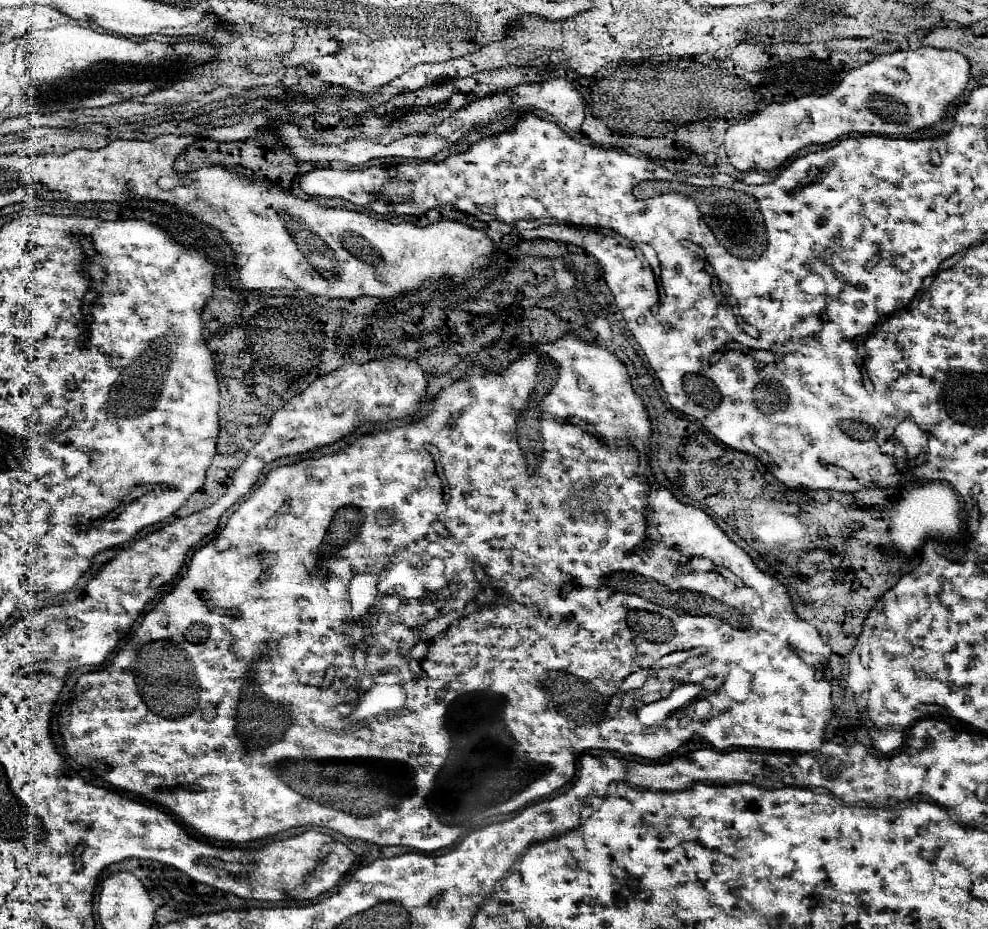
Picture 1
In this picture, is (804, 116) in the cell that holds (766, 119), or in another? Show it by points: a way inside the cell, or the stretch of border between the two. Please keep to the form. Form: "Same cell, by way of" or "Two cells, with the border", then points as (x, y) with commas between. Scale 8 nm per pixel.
Same cell, by way of (786, 120)

